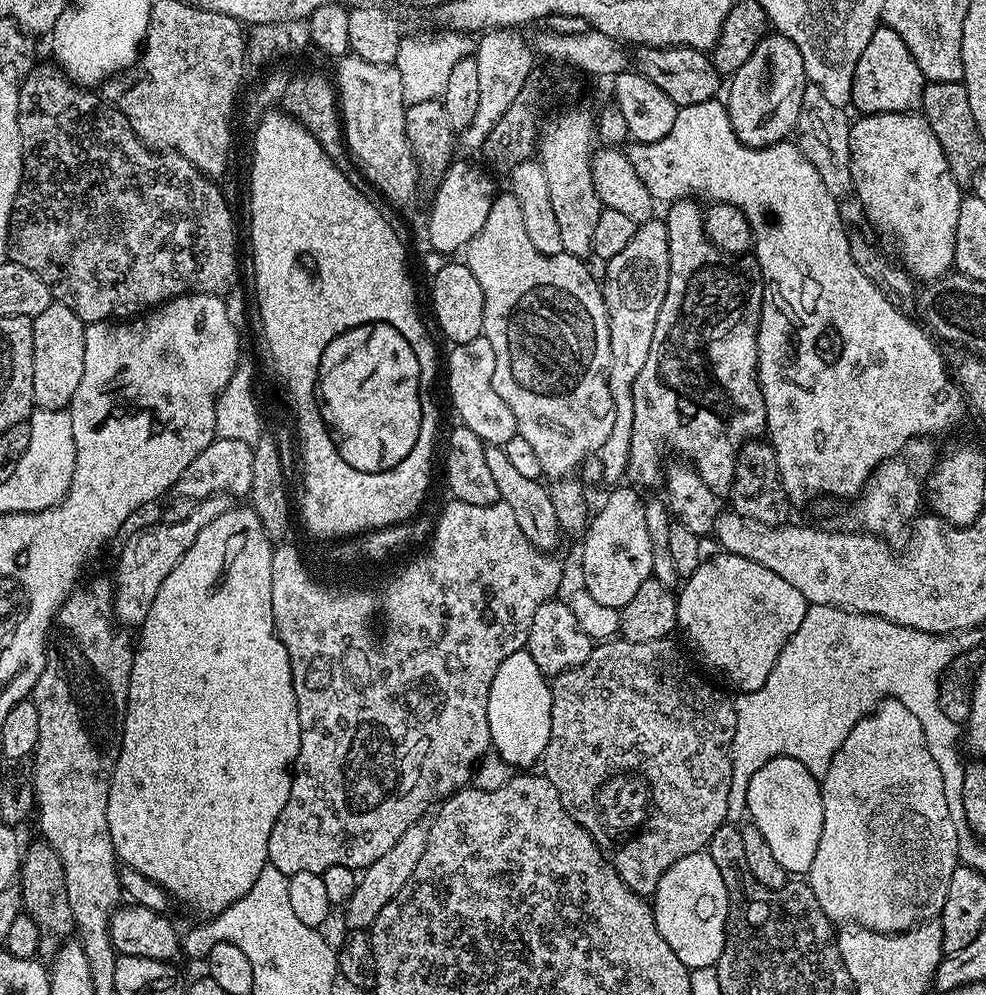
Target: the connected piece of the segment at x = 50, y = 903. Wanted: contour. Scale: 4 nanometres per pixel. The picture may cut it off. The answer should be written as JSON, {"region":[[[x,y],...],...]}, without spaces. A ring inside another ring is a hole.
{"region":[[[47,842],[32,844],[23,849],[20,874],[18,877],[18,891],[22,901],[22,908],[27,915],[38,922],[40,935],[39,955],[51,958],[63,946],[64,941],[75,933],[76,923],[74,914],[70,910],[70,898],[66,898],[66,870],[62,870],[62,858]]]}

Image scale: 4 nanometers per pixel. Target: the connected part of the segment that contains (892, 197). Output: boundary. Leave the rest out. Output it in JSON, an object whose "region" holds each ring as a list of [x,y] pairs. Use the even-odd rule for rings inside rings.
{"region":[[[915,111],[911,112],[874,112],[864,114],[859,117],[860,121],[855,121],[850,130],[850,174],[852,175],[850,184],[856,188],[856,196],[860,199],[860,204],[864,207],[864,212],[881,228],[884,232],[889,232],[896,239],[896,244],[900,247],[900,256],[903,267],[917,281],[931,282],[939,280],[941,276],[949,275],[953,271],[956,262],[956,231],[958,230],[958,210],[960,209],[960,201],[962,199],[961,185],[956,183],[954,174],[950,174],[950,166],[946,162],[946,154],[942,150],[942,146],[938,142],[938,138],[934,134],[934,130],[930,130],[930,122]]]}

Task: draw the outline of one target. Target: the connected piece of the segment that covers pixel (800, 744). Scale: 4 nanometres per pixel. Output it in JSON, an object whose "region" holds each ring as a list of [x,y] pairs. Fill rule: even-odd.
{"region":[[[808,604],[805,610],[805,618],[802,624],[798,626],[798,630],[794,631],[793,636],[786,642],[785,648],[778,654],[777,661],[774,662],[773,669],[766,678],[766,682],[758,690],[746,692],[735,697],[736,720],[746,720],[746,730],[735,730],[734,740],[740,740],[740,744],[736,744],[736,756],[740,756],[740,760],[736,760],[736,768],[740,768],[740,772],[748,772],[749,778],[754,778],[752,768],[756,768],[756,764],[764,764],[767,760],[778,756],[789,756],[790,758],[798,758],[798,762],[802,762],[810,770],[810,774],[814,774],[817,778],[822,778],[830,770],[830,762],[836,756],[836,752],[842,746],[842,742],[846,742],[846,734],[850,734],[850,730],[854,730],[854,726],[867,716],[869,712],[875,709],[876,705],[882,700],[889,698],[902,702],[902,706],[906,706],[910,710],[910,714],[914,714],[918,718],[918,722],[922,722],[922,734],[926,734],[926,746],[930,750],[930,754],[934,754],[934,762],[938,762],[938,766],[942,770],[942,790],[946,790],[946,806],[950,814],[950,822],[954,822],[954,830],[961,834],[969,831],[966,820],[966,811],[963,809],[963,776],[965,757],[960,757],[960,744],[962,748],[962,728],[956,724],[951,718],[946,718],[946,714],[942,714],[942,706],[938,706],[938,690],[940,689],[940,675],[946,670],[946,666],[950,666],[959,652],[962,650],[962,644],[959,644],[955,635],[935,636],[929,632],[922,630],[914,630],[906,626],[898,626],[894,622],[890,622],[881,616],[867,616],[861,612],[848,612],[845,608],[838,606],[830,606],[829,604]],[[760,720],[760,730],[750,730],[748,724],[758,724]],[[748,752],[756,752],[756,756],[752,756],[752,760],[748,760],[748,764],[744,764],[744,756],[748,756]]]}

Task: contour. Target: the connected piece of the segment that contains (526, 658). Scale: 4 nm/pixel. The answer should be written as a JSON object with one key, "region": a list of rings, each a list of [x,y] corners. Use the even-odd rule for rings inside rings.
{"region":[[[526,650],[510,654],[510,658],[498,666],[498,674],[494,674],[488,699],[490,738],[495,755],[513,769],[531,769],[528,767],[543,757],[548,745],[551,709],[550,680],[542,670],[538,670],[538,662],[534,662]]]}

